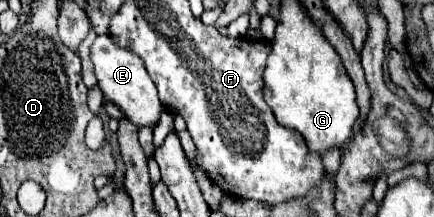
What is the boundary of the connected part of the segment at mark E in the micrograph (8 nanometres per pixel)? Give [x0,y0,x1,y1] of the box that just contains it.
[90,35,162,129]

